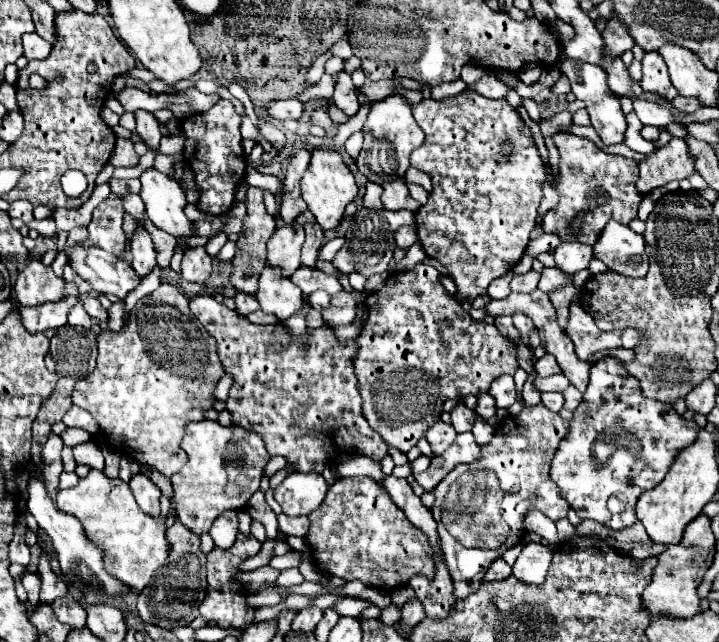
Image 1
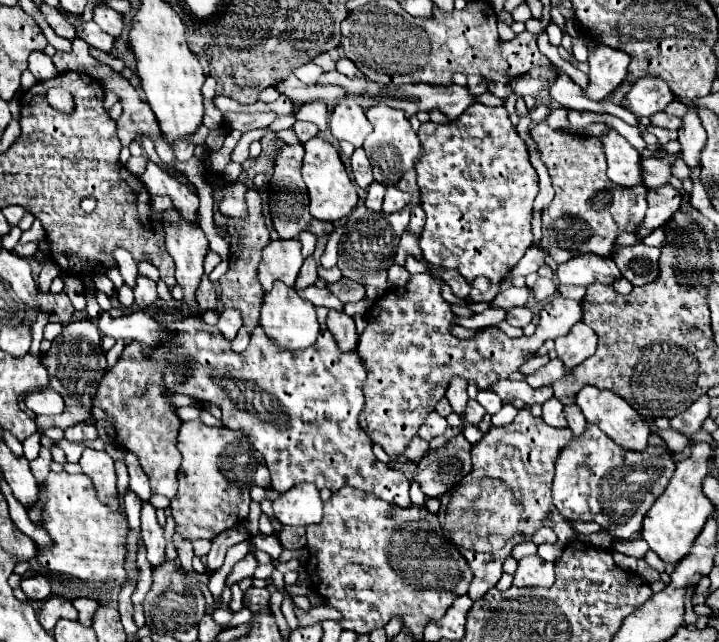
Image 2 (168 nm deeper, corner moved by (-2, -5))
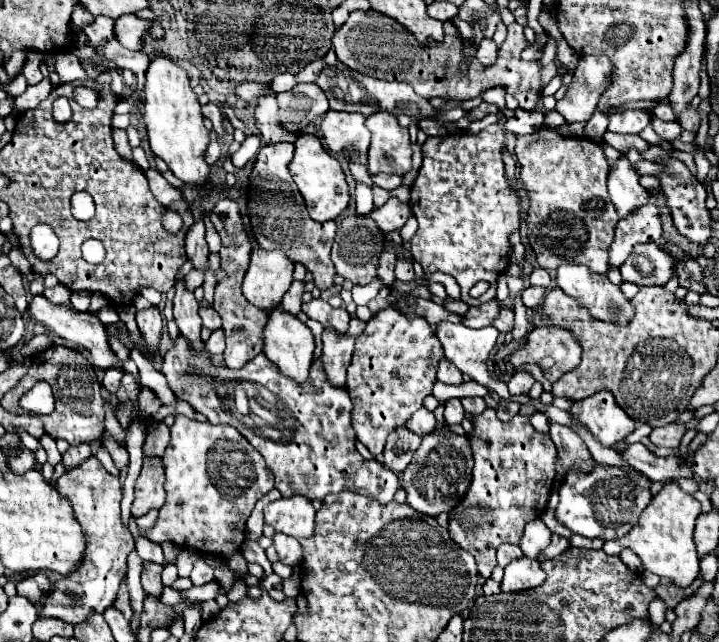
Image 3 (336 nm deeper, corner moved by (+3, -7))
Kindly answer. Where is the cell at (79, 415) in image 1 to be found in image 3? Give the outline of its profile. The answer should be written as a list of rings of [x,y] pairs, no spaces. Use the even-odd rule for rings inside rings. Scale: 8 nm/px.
[[[87,443],[81,447],[69,447],[69,451],[63,453],[63,467],[65,471],[71,471],[79,467],[83,461],[87,461],[89,457],[91,457],[91,447]]]

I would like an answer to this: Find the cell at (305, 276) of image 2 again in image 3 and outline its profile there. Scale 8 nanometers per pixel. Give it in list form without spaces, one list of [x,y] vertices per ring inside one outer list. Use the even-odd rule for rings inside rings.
[[[293,281],[293,285],[289,287],[289,291],[283,295],[279,307],[289,313],[289,315],[297,315],[301,311],[301,295],[303,295],[303,281]]]

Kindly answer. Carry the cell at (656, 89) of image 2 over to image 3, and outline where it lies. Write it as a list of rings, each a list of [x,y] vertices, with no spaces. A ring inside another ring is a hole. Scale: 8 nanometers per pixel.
[[[625,111],[625,113],[617,113],[609,117],[609,131],[613,133],[631,133],[631,135],[639,135],[645,125],[649,125],[649,115],[645,111]]]

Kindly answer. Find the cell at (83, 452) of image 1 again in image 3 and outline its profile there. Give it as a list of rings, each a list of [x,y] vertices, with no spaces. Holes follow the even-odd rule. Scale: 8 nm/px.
[[[89,457],[81,467],[77,467],[77,471],[63,473],[57,481],[57,491],[71,503],[73,515],[87,539],[87,549],[83,551],[81,565],[53,583],[43,601],[41,617],[53,617],[69,625],[79,625],[89,615],[103,613],[113,607],[119,583],[127,575],[127,555],[135,549],[135,539],[121,521],[121,481],[107,473],[97,457]]]

